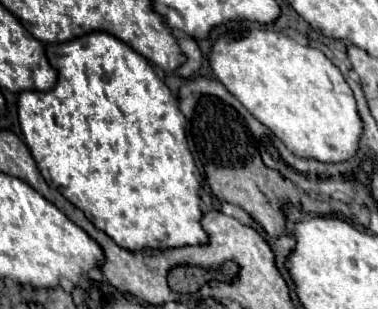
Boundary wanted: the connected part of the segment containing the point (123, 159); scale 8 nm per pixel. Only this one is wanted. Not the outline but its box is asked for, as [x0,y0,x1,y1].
[17,32,207,250]

